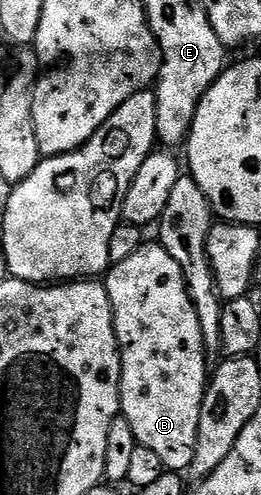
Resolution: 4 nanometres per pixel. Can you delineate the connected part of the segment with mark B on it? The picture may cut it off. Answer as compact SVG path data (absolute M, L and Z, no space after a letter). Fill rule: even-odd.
M142 242L130 256L123 258L123 262L110 267L103 283L111 298L117 345L121 347L120 415L131 422L131 430L140 447L155 450L166 470L184 473L195 458L199 414L211 368L205 365L207 349L203 330L199 330L199 318L187 294L183 270L179 270L179 262L175 262L159 242Z

